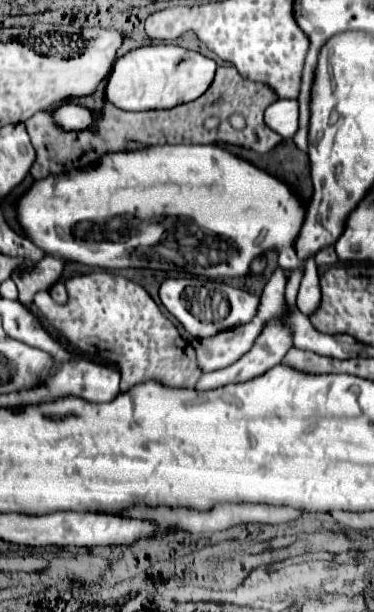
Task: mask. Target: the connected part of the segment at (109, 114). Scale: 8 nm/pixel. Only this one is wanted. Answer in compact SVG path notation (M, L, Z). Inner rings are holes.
M219 67L213 79L213 85L193 103L177 105L173 109L165 111L123 111L111 105L107 99L103 99L103 109L101 111L91 111L93 115L93 127L85 131L65 131L53 121L53 111L55 109L45 109L37 111L31 119L25 121L29 139L35 147L35 163L31 167L31 177L45 179L49 175L65 173L71 169L81 169L97 157L103 157L105 153L117 153L117 151L127 151L127 143L141 143L145 147L149 145L209 145L209 143L231 143L239 147L253 149L257 153L269 153L277 143L283 141L281 135L271 131L265 121L263 121L263 111L275 103L279 97L269 85L265 83L253 83L245 81L235 67ZM233 113L241 113L247 121L243 131L237 131L231 127L229 117ZM209 117L219 117L219 127L211 133L211 129L205 129L205 121Z

